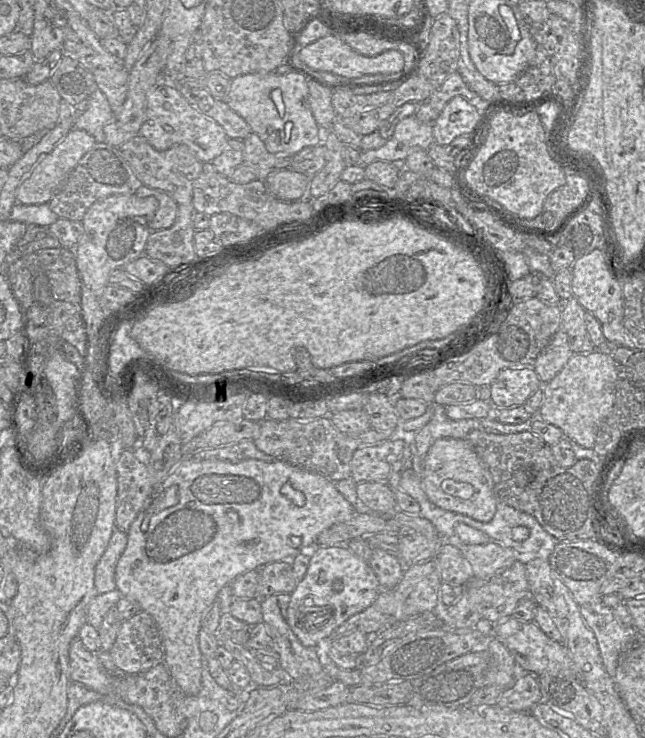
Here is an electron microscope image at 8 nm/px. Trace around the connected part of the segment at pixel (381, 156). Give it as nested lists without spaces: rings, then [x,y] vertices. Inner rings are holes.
[[[414,115],[404,118],[382,147],[362,152],[355,165],[366,167],[377,160],[402,164],[411,150],[427,150],[435,142],[432,126],[421,122]]]

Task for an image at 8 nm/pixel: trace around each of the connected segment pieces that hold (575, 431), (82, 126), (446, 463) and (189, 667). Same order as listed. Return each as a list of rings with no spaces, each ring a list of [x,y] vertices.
[[[595,349],[585,354],[574,354],[563,369],[544,384],[544,399],[537,417],[560,428],[566,438],[581,447],[593,449],[597,431],[615,403],[616,387],[617,370],[610,352]]]
[[[96,89],[86,101],[74,106],[78,109],[74,128],[86,131],[96,142],[105,142],[103,129],[116,121],[116,116],[102,91]]]
[[[441,438],[429,448],[421,476],[421,487],[436,506],[489,522],[495,515],[498,500],[494,493],[492,475],[471,445],[464,439]]]
[[[245,458],[240,462],[209,459],[192,460],[182,459],[170,472],[159,487],[154,486],[154,495],[151,501],[135,518],[127,531],[127,545],[120,556],[115,569],[116,589],[123,597],[136,601],[143,612],[150,614],[156,621],[162,644],[164,647],[164,664],[169,668],[172,676],[181,689],[189,696],[199,693],[202,685],[202,671],[204,657],[199,648],[199,633],[202,630],[203,618],[208,609],[218,597],[219,591],[231,583],[241,574],[261,568],[266,564],[278,561],[291,561],[299,554],[311,554],[318,535],[336,523],[350,520],[356,513],[355,508],[337,490],[333,481],[315,472],[294,466],[281,460],[265,462]]]

